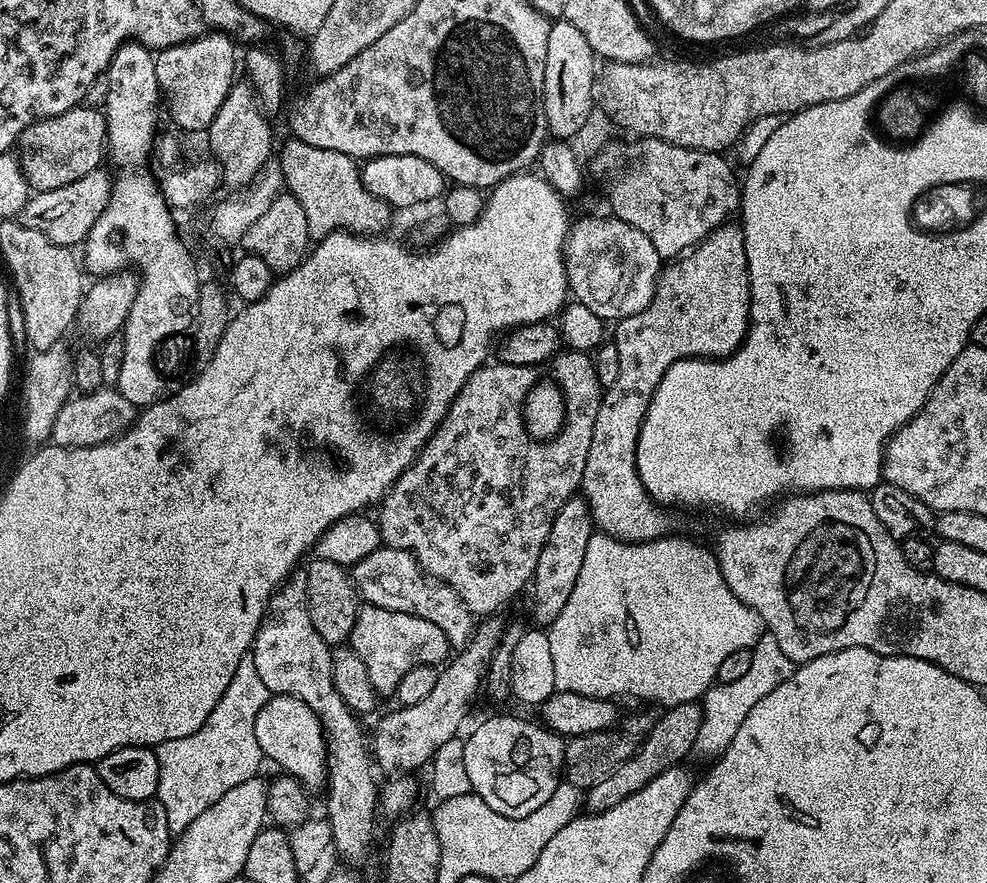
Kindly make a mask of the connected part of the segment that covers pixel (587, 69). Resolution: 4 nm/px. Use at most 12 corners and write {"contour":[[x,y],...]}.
{"contour":[[568,20],[546,38],[548,136],[571,141],[592,116],[597,57]]}

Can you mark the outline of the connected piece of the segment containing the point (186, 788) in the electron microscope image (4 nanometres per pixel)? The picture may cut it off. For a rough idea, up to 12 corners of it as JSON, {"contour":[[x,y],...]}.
{"contour":[[249,654],[210,718],[155,745],[173,834],[261,771]]}

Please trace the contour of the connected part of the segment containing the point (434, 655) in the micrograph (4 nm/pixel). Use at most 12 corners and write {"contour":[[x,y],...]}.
{"contour":[[361,607],[350,647],[391,697],[414,666],[443,665],[446,634],[414,614]]}

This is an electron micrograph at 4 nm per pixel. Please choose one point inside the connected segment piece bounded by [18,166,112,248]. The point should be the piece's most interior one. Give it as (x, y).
(65, 215)

